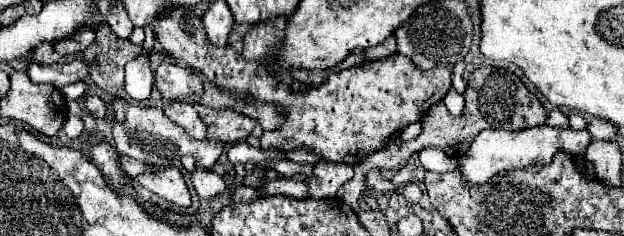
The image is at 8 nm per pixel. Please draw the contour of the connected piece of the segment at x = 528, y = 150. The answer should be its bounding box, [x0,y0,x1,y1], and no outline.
[458,124,592,186]

